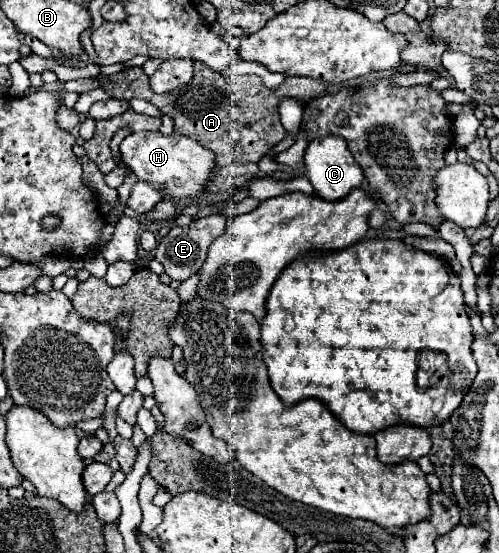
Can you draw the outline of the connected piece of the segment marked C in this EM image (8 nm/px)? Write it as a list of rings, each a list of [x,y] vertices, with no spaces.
[[[328,135],[324,139],[314,139],[312,143],[308,143],[304,163],[306,163],[306,177],[314,185],[318,197],[324,201],[340,201],[350,191],[362,187],[364,173],[362,173],[360,165],[356,163],[356,159],[352,159],[352,153],[348,151],[344,139],[340,139],[340,137]]]

